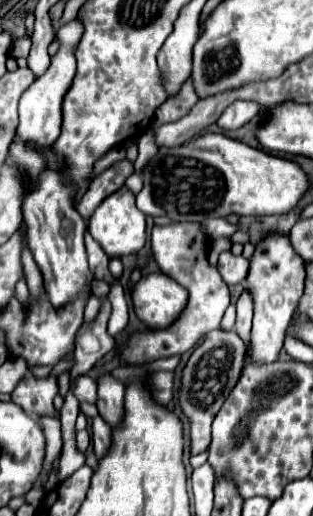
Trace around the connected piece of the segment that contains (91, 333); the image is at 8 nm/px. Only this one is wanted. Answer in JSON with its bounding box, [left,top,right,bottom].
[71,281,115,379]

